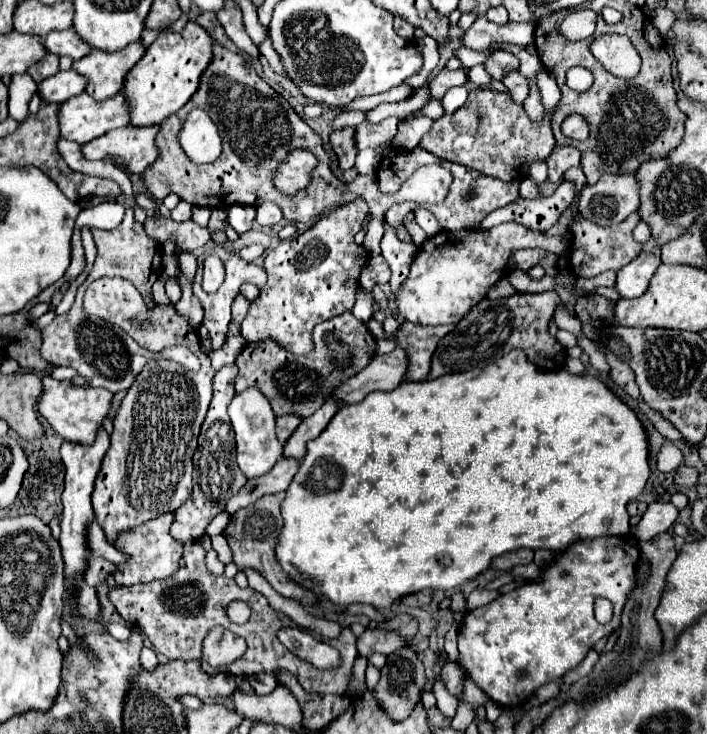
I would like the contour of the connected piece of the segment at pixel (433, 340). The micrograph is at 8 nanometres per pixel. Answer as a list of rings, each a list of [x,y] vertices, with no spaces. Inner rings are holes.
[[[404,323],[398,333],[396,341],[404,347],[408,357],[408,371],[404,375],[404,381],[424,381],[430,371],[430,357],[436,351],[438,341],[450,333],[454,327],[438,325],[438,327],[422,327],[414,323]]]

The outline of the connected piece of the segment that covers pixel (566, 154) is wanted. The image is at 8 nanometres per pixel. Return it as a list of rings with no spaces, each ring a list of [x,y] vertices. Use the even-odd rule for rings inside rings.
[[[554,147],[552,155],[546,159],[546,163],[548,163],[550,181],[560,183],[564,171],[580,165],[580,151],[574,151],[574,147]]]

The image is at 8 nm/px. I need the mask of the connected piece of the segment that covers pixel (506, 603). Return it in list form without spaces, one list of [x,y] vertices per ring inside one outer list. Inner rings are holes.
[[[626,535],[626,537],[600,537],[600,539],[592,539],[592,541],[588,541],[588,539],[586,539],[586,541],[578,541],[578,543],[570,545],[570,549],[568,549],[566,553],[562,553],[562,557],[558,557],[558,561],[550,563],[550,565],[544,569],[544,573],[542,573],[542,577],[540,577],[538,581],[526,583],[526,585],[522,585],[520,589],[514,589],[514,591],[510,591],[510,593],[504,593],[504,595],[500,595],[498,599],[494,599],[492,603],[480,607],[480,609],[466,611],[466,615],[464,615],[464,619],[462,619],[462,625],[460,625],[460,631],[458,631],[458,651],[460,651],[458,665],[460,665],[462,673],[468,675],[494,703],[506,705],[508,709],[510,709],[510,707],[520,707],[520,705],[524,705],[524,703],[528,701],[528,697],[534,693],[534,689],[538,689],[538,687],[544,685],[544,683],[556,681],[556,679],[560,679],[564,673],[568,673],[570,669],[578,667],[578,665],[584,661],[588,649],[590,649],[598,639],[602,639],[604,635],[610,635],[610,633],[614,633],[614,631],[618,629],[618,625],[620,625],[620,613],[622,613],[622,607],[624,607],[624,603],[626,603],[626,595],[634,589],[634,575],[636,575],[636,573],[634,573],[634,563],[638,563],[638,545],[636,545],[634,537],[628,537],[628,535]],[[596,597],[606,597],[606,599],[612,601],[612,605],[614,605],[614,617],[612,617],[610,623],[604,623],[604,625],[602,625],[602,623],[596,621],[596,617],[594,617],[594,599],[596,599]],[[520,669],[526,671],[526,677],[518,677],[518,671],[520,671]]]

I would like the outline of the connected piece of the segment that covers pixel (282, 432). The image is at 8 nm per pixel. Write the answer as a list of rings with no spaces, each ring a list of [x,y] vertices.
[[[282,415],[276,419],[276,435],[280,443],[286,443],[288,435],[294,433],[294,427],[298,427],[300,417],[298,415]]]

